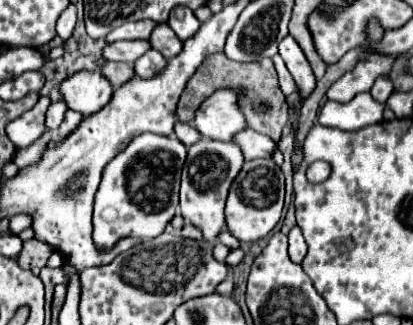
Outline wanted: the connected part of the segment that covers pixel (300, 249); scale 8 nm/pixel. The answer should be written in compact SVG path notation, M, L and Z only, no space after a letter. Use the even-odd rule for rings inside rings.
M294 225L288 233L290 239L290 259L296 263L302 263L304 255L306 255L306 241L302 237L302 229L298 225Z

